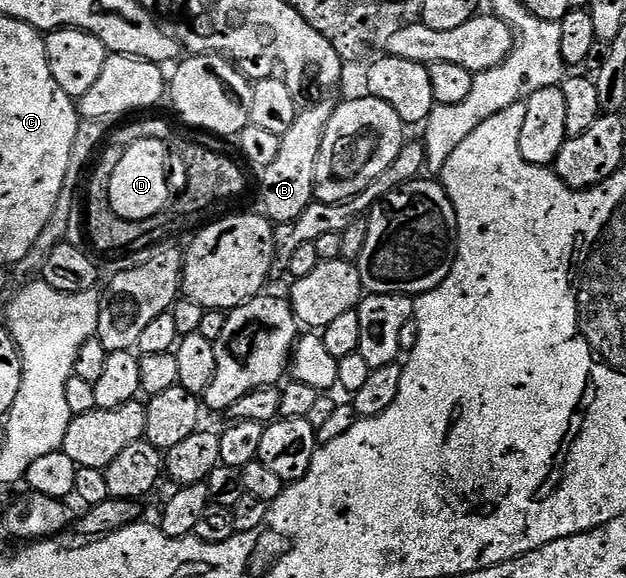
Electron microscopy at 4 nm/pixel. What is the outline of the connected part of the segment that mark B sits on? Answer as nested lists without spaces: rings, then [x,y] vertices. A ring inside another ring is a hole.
[[[332,98],[317,99],[297,111],[290,130],[286,130],[286,134],[280,137],[275,161],[259,173],[261,204],[259,207],[273,225],[294,222],[294,218],[298,218],[298,214],[302,214],[306,206],[314,203],[318,150],[322,150],[324,131],[337,105],[335,99],[328,99]]]

